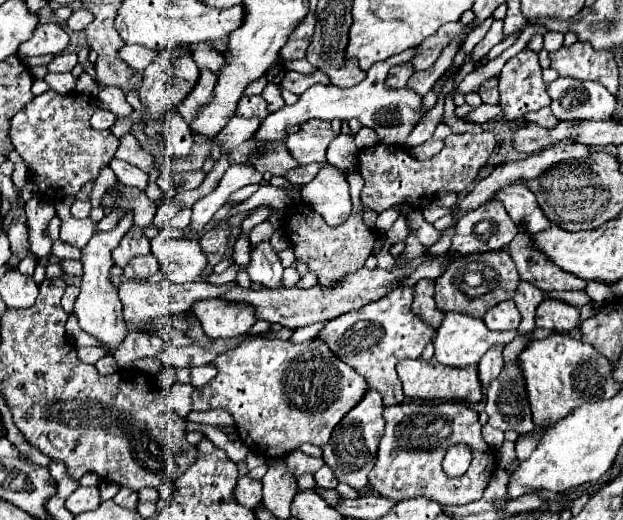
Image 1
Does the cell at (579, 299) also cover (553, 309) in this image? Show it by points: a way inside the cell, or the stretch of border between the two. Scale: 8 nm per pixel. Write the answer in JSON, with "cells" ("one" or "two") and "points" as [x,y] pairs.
{"cells":"two","points":[[545,297],[563,300],[564,302],[567,302],[568,304],[573,304],[574,306],[577,306],[580,309]]}

